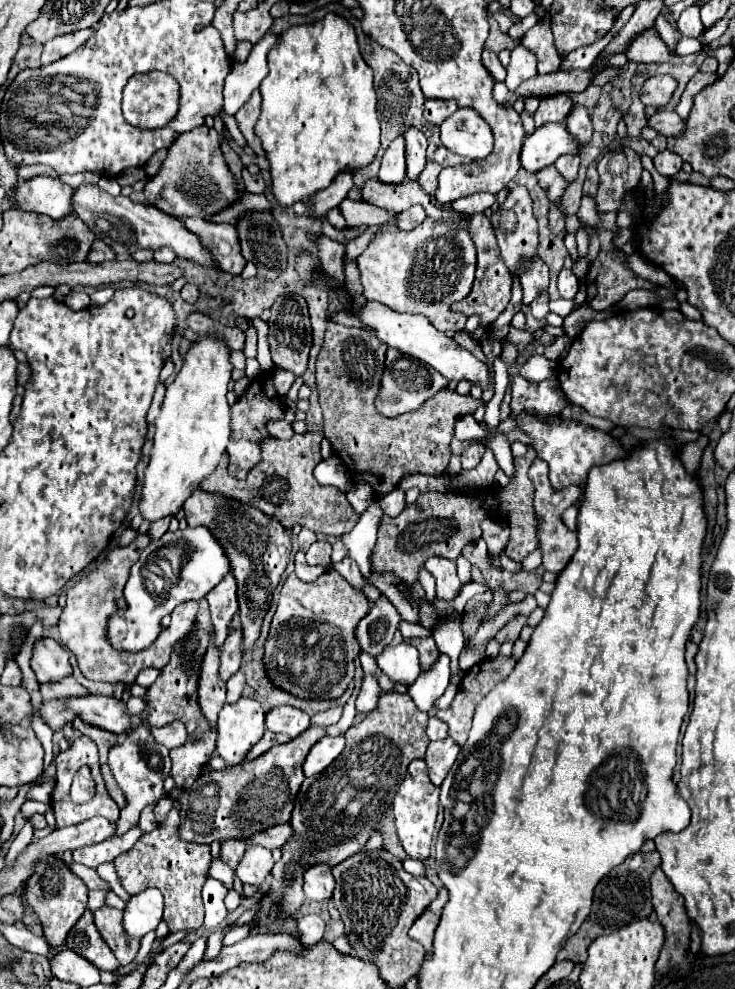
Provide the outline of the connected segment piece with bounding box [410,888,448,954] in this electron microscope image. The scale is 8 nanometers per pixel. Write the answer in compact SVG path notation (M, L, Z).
M440 888L436 900L430 904L430 908L426 908L426 912L422 912L422 916L410 928L410 936L426 948L426 954L432 952L434 930L438 926L438 920L440 920L440 914L442 914L442 908L446 902L448 902L448 890Z

